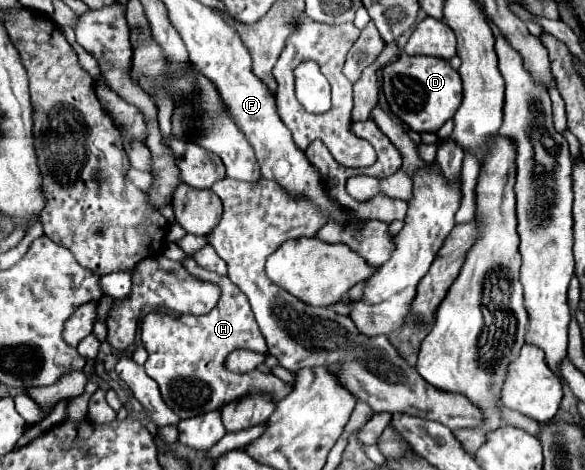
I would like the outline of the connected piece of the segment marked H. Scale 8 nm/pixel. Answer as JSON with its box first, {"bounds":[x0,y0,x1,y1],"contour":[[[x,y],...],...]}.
{"bounds":[142,258,294,420],"contour":[[[192,258],[184,260],[182,266],[198,280],[218,286],[222,294],[216,308],[212,308],[204,316],[170,316],[166,312],[150,312],[144,316],[142,344],[148,352],[144,370],[158,382],[164,402],[182,420],[186,420],[212,410],[220,410],[224,404],[256,392],[268,394],[274,402],[282,400],[294,388],[294,382],[284,382],[272,374],[258,370],[232,374],[224,368],[224,358],[236,348],[266,352],[264,336],[260,336],[260,328],[256,328],[256,320],[252,316],[252,310],[248,308],[248,298],[228,278],[200,268]]]}

